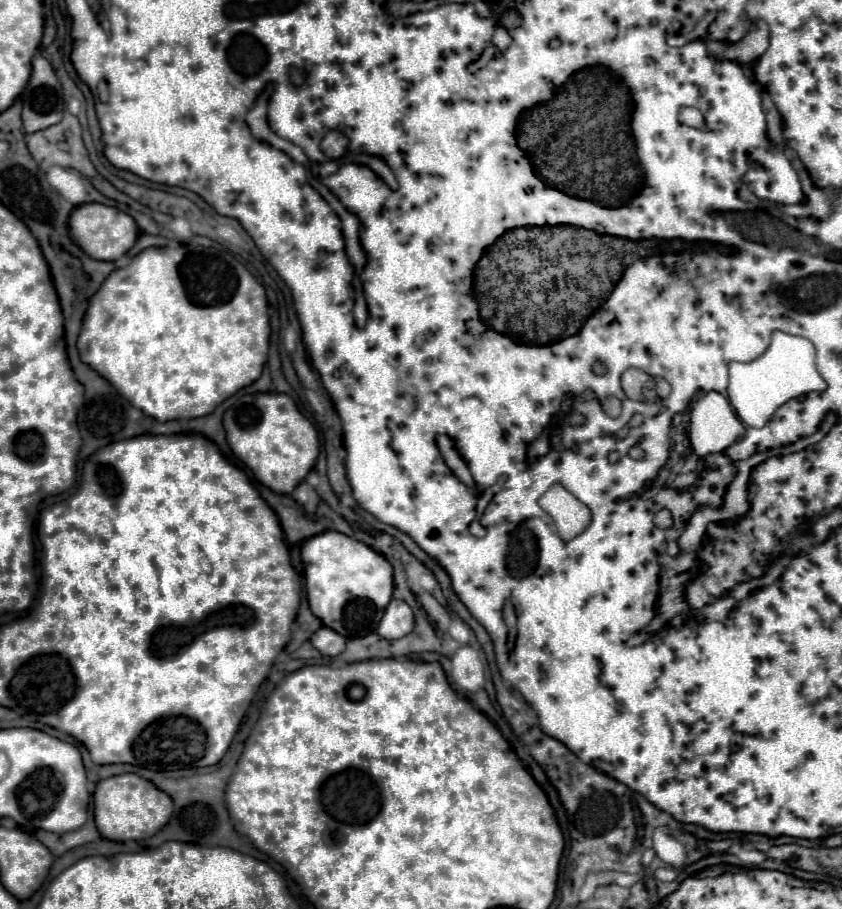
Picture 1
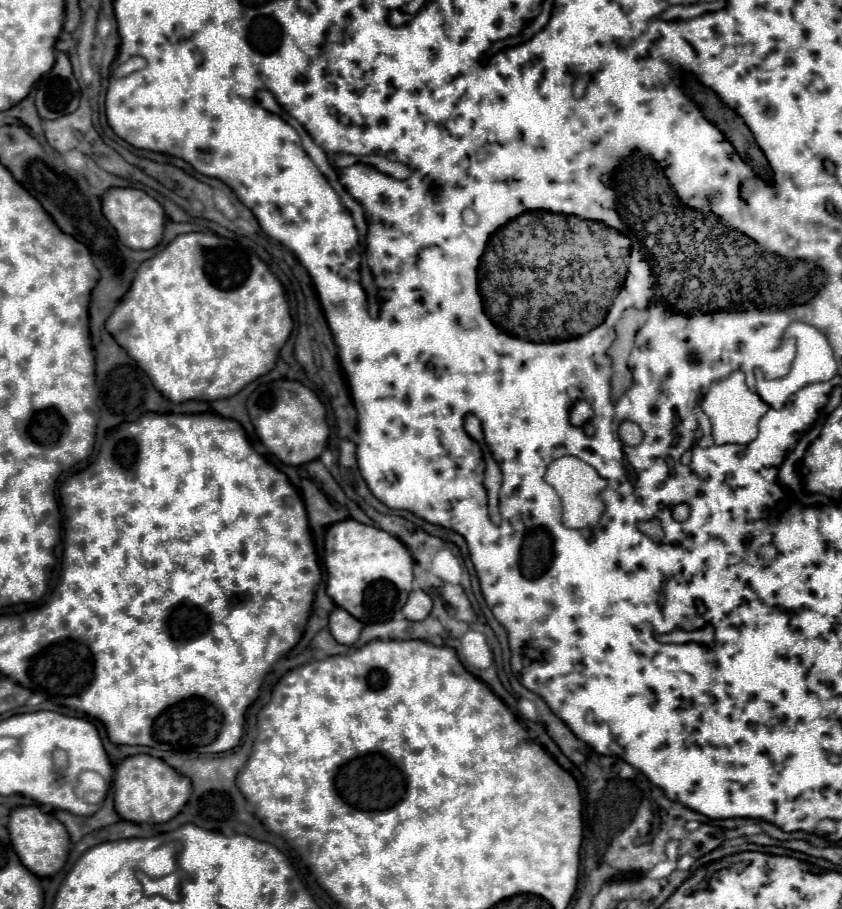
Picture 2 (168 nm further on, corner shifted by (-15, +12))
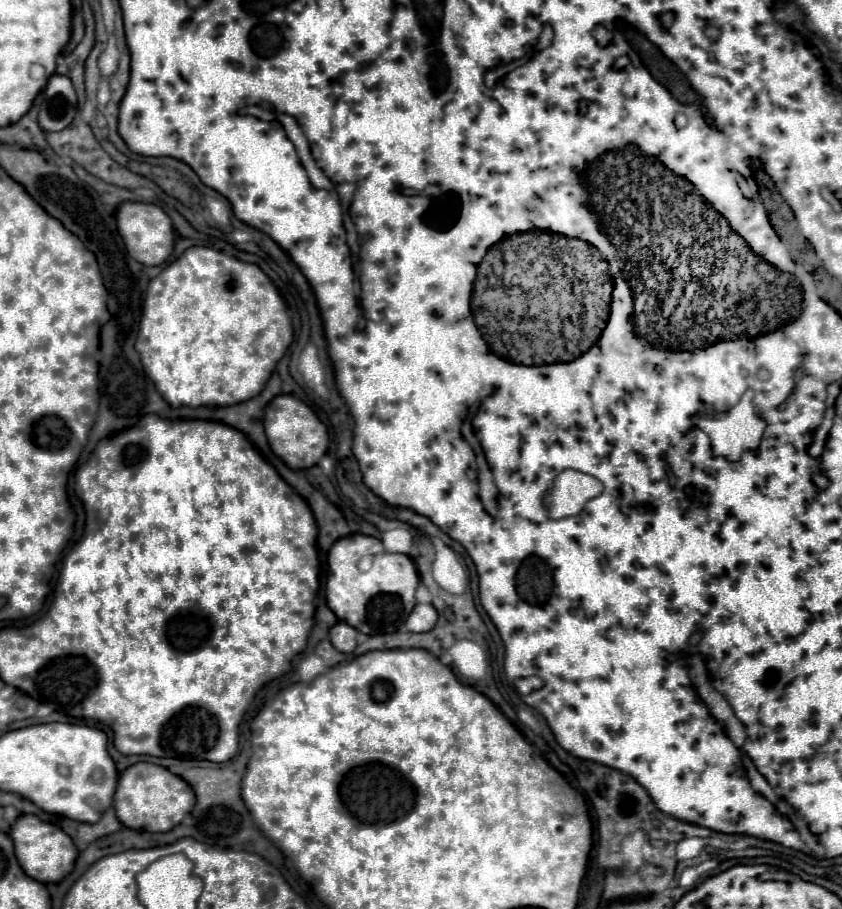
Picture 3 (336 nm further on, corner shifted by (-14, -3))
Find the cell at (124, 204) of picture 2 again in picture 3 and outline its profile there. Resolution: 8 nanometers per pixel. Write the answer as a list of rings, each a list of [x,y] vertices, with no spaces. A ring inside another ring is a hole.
[[[125,201],[119,205],[115,217],[117,217],[117,231],[125,243],[125,249],[135,261],[143,265],[161,265],[171,255],[175,243],[175,231],[171,219],[161,207],[151,203]]]

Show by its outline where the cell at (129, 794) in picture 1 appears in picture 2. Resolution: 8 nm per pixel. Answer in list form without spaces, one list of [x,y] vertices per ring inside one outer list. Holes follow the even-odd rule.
[[[138,754],[122,760],[116,766],[116,776],[114,776],[114,806],[120,818],[130,820],[130,822],[168,822],[172,820],[182,806],[188,802],[192,794],[192,784],[190,778],[182,776],[178,770],[168,766],[164,760],[148,756],[148,754]]]

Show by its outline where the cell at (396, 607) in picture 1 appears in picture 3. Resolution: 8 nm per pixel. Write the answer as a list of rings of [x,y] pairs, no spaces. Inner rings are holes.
[[[417,605],[411,611],[405,627],[413,633],[423,633],[423,631],[431,631],[435,627],[435,623],[437,623],[435,607],[433,605]]]

